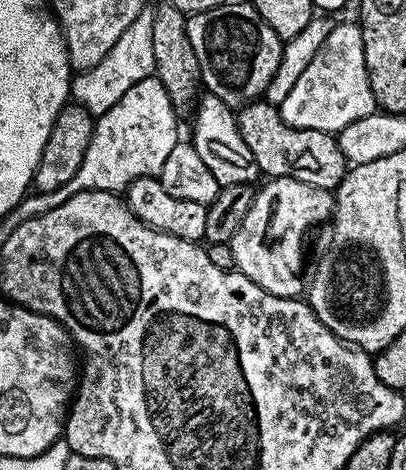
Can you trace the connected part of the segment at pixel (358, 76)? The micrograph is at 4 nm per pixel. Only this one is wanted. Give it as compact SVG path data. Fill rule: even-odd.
M340 22L335 25L333 32L322 43L313 61L299 75L298 82L290 90L290 94L286 95L286 100L278 107L280 117L290 126L306 130L322 130L333 134L339 134L346 126L350 126L350 122L358 122L358 118L366 118L371 112L377 111L378 105L370 90L370 78L366 74L366 54L359 23L342 24Z

